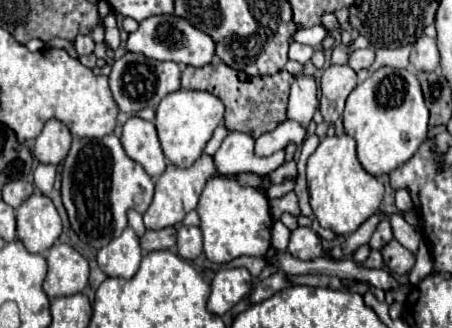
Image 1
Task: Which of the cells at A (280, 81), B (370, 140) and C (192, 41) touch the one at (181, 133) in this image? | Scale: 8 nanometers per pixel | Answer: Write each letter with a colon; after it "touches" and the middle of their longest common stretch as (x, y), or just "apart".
A: touches (210, 94)
B: apart
C: apart

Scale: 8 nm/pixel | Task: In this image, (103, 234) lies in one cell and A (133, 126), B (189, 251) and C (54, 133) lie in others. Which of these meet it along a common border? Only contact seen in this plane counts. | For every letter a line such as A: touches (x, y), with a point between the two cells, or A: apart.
A: touches (134, 160)
B: apart
C: touches (68, 152)

